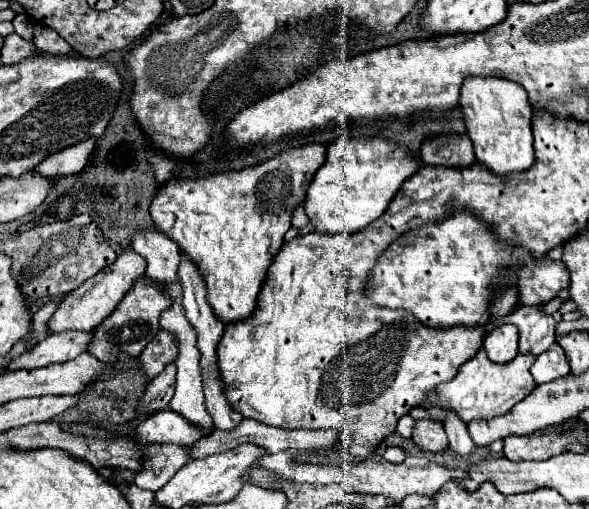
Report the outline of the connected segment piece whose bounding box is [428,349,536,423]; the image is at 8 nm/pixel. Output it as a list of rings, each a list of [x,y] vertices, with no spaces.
[[[480,349],[476,357],[472,357],[460,367],[458,375],[450,383],[444,383],[438,387],[434,407],[430,407],[428,411],[440,421],[444,419],[448,411],[454,411],[464,423],[472,419],[490,419],[490,417],[508,413],[518,401],[522,401],[534,391],[536,381],[530,375],[530,367],[534,361],[536,357],[526,357],[524,353],[518,353],[518,357],[510,361],[508,365],[496,365],[486,357],[486,351]]]

